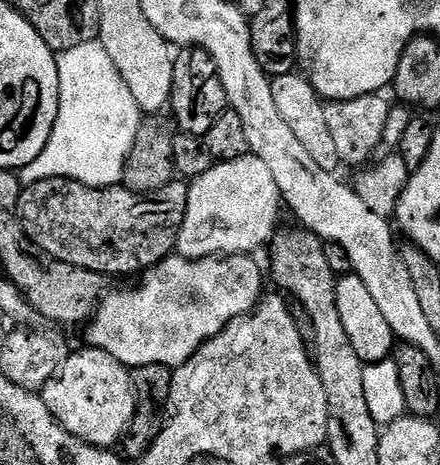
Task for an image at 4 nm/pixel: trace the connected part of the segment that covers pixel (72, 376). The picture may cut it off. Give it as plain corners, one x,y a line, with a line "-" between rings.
84,348
78,353
77,350
70,352
69,358
63,363
61,370
39,390
39,395
43,399
47,411
51,411
53,418
67,432
89,445
96,445
98,449
109,449
116,446
121,438
129,432
129,425
137,416
137,389
133,385
132,372
126,365
119,363
119,359
107,355
105,349

